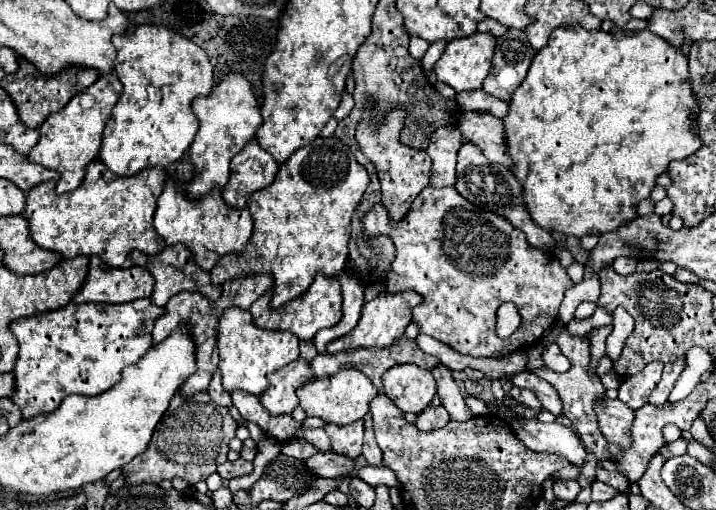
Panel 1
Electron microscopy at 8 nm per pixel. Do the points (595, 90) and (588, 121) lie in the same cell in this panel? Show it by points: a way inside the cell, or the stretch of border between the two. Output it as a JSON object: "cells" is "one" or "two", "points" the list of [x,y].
{"cells":"one","points":[[588,106]]}

